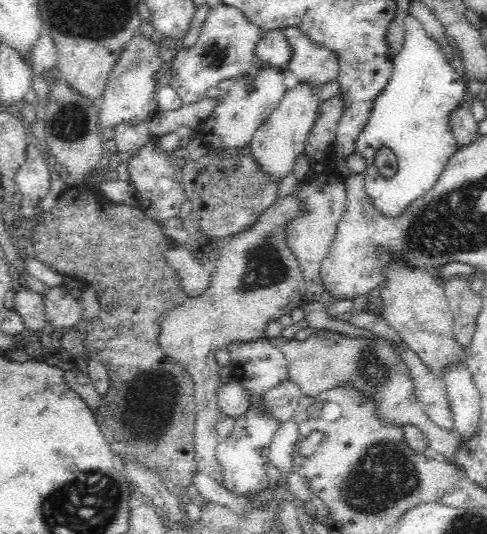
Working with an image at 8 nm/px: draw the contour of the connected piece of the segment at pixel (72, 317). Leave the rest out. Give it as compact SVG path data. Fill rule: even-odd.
M63 285L47 287L43 293L45 316L54 329L75 327L81 318L82 308Z

